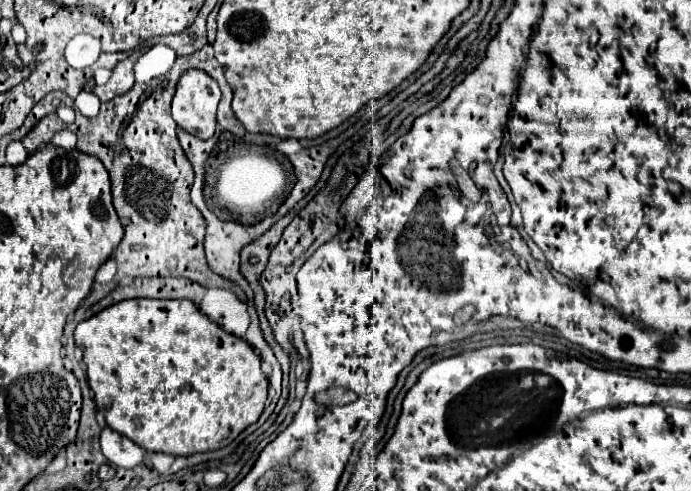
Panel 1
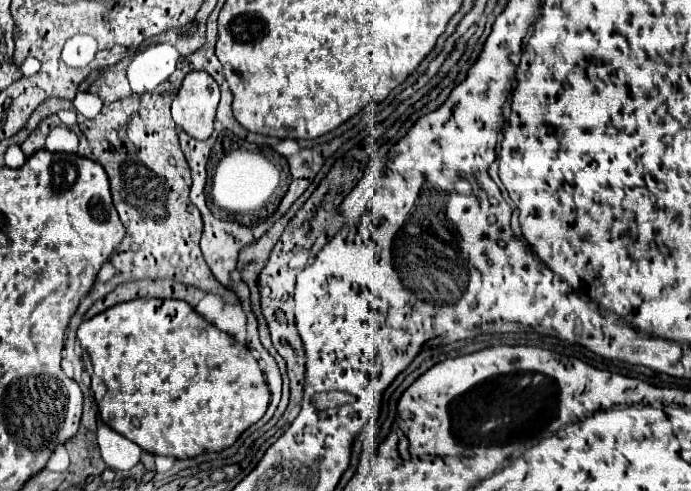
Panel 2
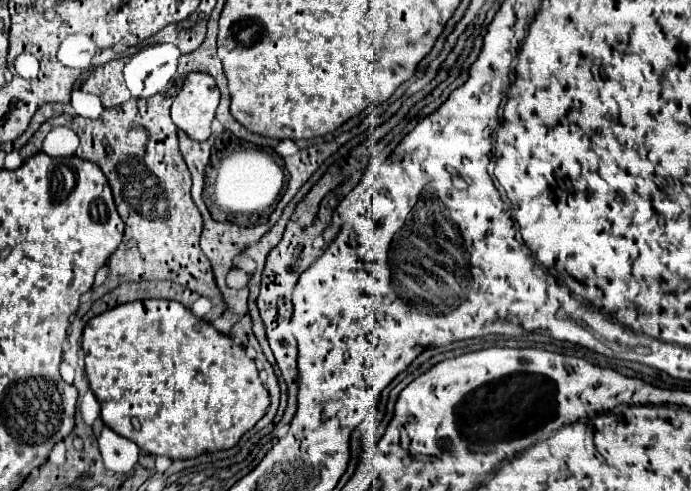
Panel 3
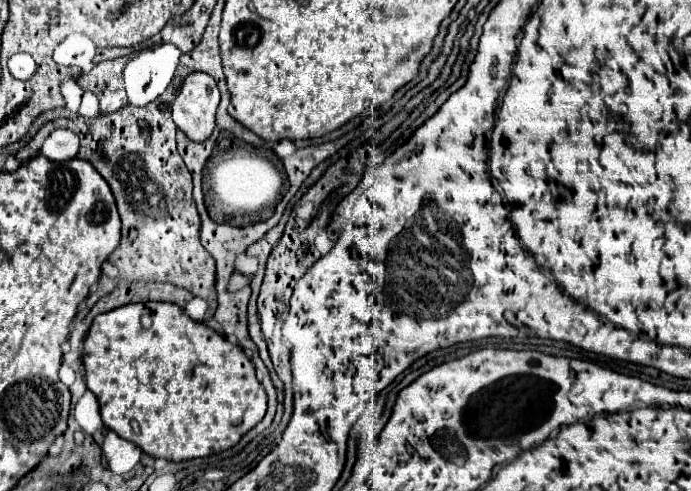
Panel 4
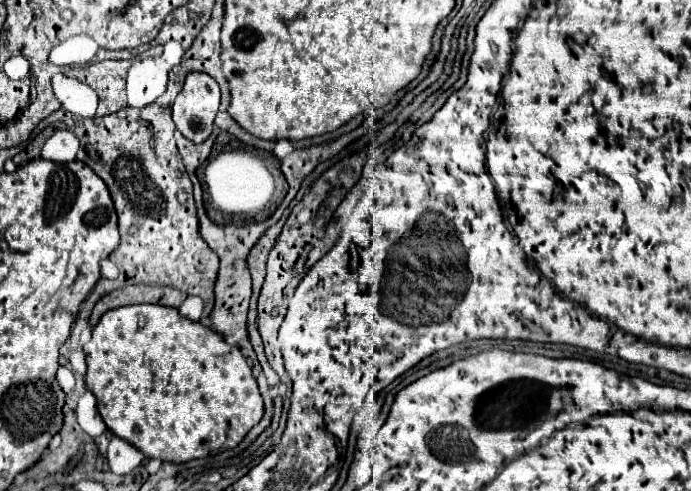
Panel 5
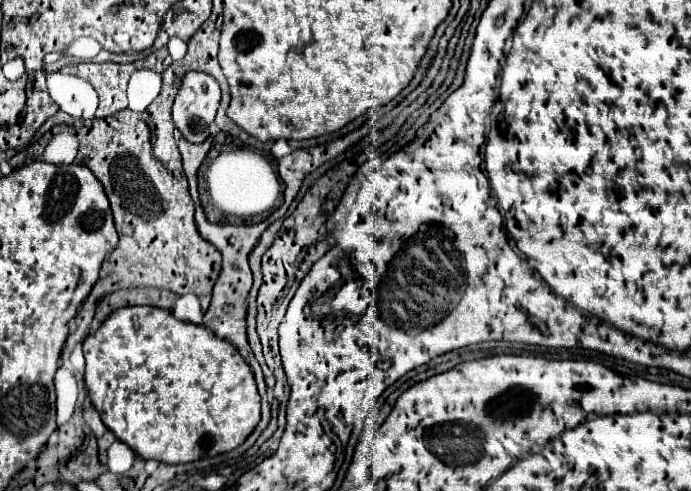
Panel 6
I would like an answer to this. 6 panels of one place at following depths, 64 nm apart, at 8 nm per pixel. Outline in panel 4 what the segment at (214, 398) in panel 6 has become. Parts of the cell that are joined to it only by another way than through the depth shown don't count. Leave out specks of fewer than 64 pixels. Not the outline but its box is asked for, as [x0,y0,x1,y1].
[84,302,268,462]

